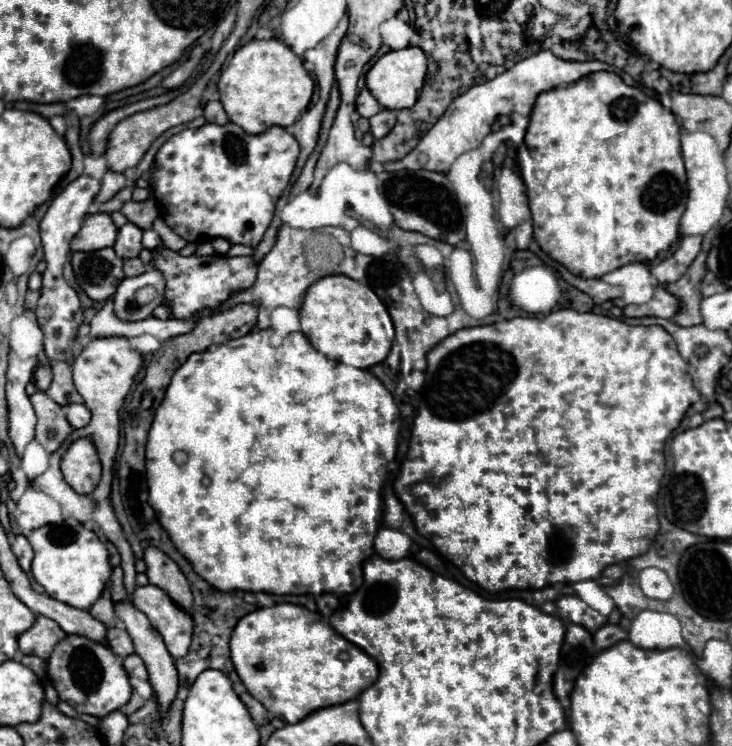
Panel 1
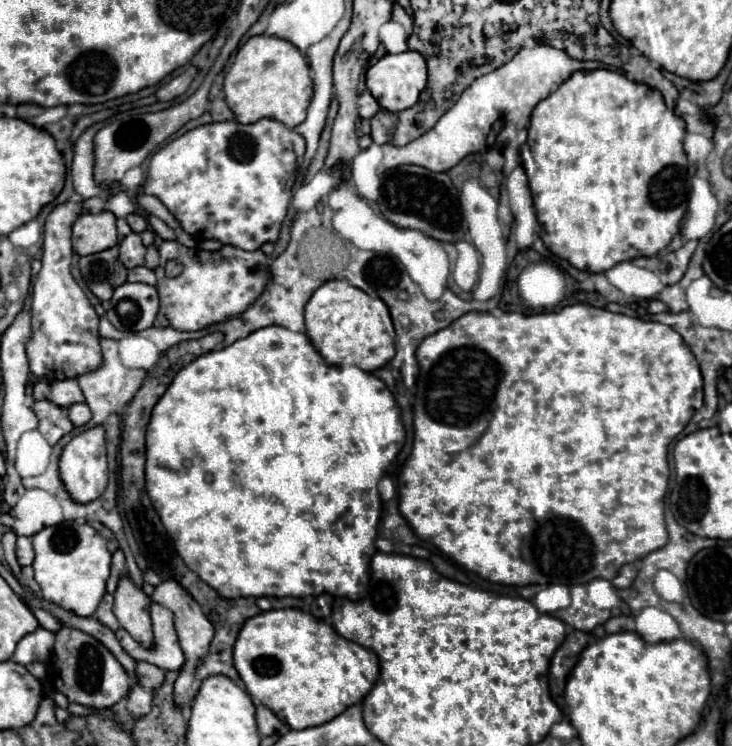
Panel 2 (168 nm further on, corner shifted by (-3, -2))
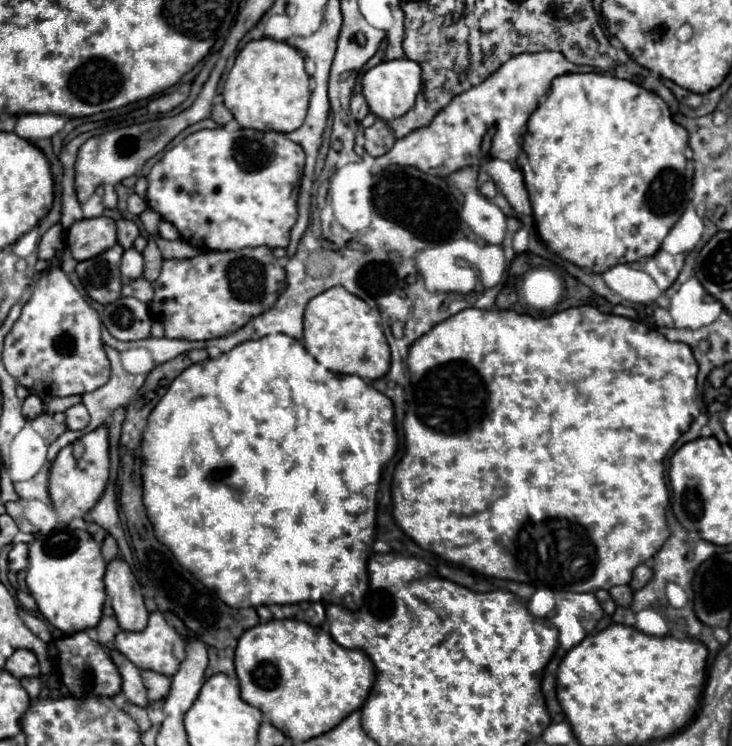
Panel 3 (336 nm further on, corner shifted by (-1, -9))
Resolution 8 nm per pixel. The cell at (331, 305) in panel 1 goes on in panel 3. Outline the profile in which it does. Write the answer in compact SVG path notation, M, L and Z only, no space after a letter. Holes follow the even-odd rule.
M331 287L307 303L303 345L323 367L333 373L379 379L389 371L391 363L391 351L380 321L381 315L376 307L370 307L343 287Z

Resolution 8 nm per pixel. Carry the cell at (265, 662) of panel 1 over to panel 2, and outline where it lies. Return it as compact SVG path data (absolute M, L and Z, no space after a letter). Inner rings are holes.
M297 608L249 618L237 636L233 664L253 700L271 708L293 730L325 724L351 704L359 704L379 676L379 660L371 650L345 640L333 626Z

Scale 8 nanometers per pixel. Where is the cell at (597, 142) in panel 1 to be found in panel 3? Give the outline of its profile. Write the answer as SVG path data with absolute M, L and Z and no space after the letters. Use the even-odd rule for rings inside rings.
M567 73L567 75L553 79L547 99L529 117L527 132L522 138L523 153L518 158L518 166L523 173L539 237L545 241L545 245L551 251L555 251L557 255L561 255L563 259L567 259L579 267L591 269L593 273L603 273L617 263L633 263L643 257L655 255L659 251L665 235L669 233L669 229L677 223L677 219L685 211L683 199L685 199L687 159L685 159L683 151L687 147L687 137L689 137L687 129L671 119L671 113L663 105L663 99L659 95L655 95L627 79L617 79L617 77L611 77L605 73Z

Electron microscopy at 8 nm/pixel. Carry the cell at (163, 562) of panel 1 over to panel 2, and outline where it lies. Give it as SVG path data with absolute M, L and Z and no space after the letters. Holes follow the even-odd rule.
M163 580L153 596L151 596L153 602L157 604L163 604L165 608L169 608L173 614L175 614L175 630L179 634L179 642L181 642L181 648L185 652L185 666L181 668L181 674L175 682L175 702L177 706L185 706L191 698L193 698L193 692L191 692L191 684L193 684L193 676L195 676L195 668L203 662L203 658L207 656L207 650L209 650L209 642L213 638L213 624L205 618L201 606L195 602L195 598L177 582L177 580Z

